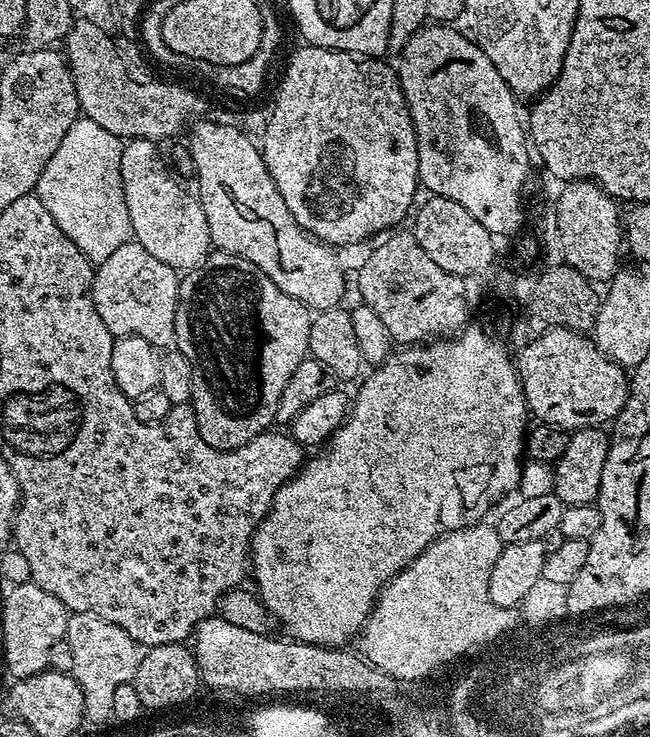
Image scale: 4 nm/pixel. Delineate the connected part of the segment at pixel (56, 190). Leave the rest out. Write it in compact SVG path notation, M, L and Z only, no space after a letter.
M81 116L51 155L34 189L59 229L94 266L106 261L119 246L133 239L133 223L121 188L123 145L121 137Z

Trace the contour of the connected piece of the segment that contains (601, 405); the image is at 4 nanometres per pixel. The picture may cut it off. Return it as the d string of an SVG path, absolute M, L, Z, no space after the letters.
M551 328L533 335L532 341L515 357L516 373L520 375L520 385L528 403L528 411L541 424L563 428L571 434L577 428L598 428L608 426L628 401L630 376L620 365L615 364L609 356L598 350L591 335L575 332L569 328Z

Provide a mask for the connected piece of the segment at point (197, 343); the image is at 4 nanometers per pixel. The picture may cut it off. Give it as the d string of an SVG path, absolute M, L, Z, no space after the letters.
M213 251L202 261L198 267L183 273L180 280L180 293L176 299L176 317L174 326L176 327L175 347L186 358L190 358L190 366L194 370L194 390L192 391L191 406L196 411L196 421L198 422L198 434L202 434L206 446L214 446L214 450L232 452L238 446L246 446L258 434L269 431L277 423L278 401L282 398L282 389L286 387L286 382L290 382L290 374L298 367L298 362L302 362L309 355L308 343L310 342L310 326L312 325L313 313L307 304L301 300L295 300L290 294L278 290L258 266L246 262L242 257L235 256L229 252Z

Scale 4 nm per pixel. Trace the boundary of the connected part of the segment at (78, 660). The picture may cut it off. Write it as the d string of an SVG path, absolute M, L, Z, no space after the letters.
M73 612L68 617L66 639L70 642L70 650L74 650L74 666L71 675L81 687L84 695L84 715L111 717L110 705L114 702L114 694L118 686L132 683L134 674L138 674L138 665L142 662L146 648L122 626L114 626L114 622L106 622L106 618L98 618L98 614L82 614Z

